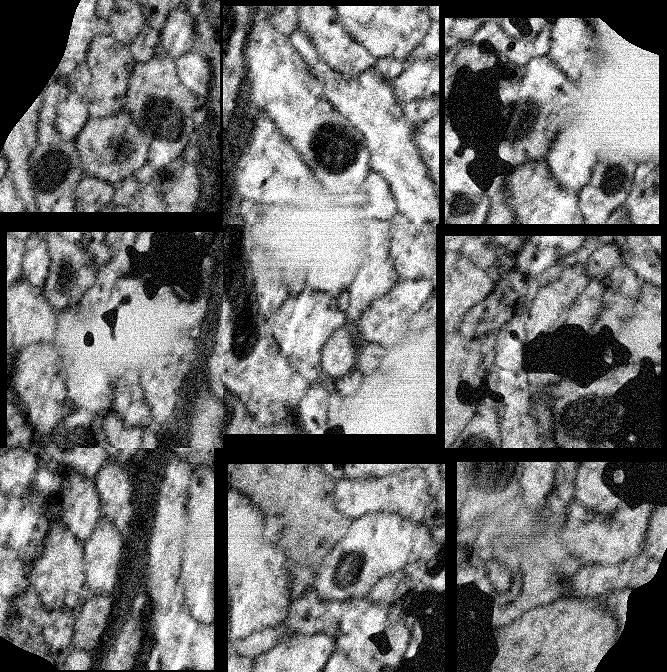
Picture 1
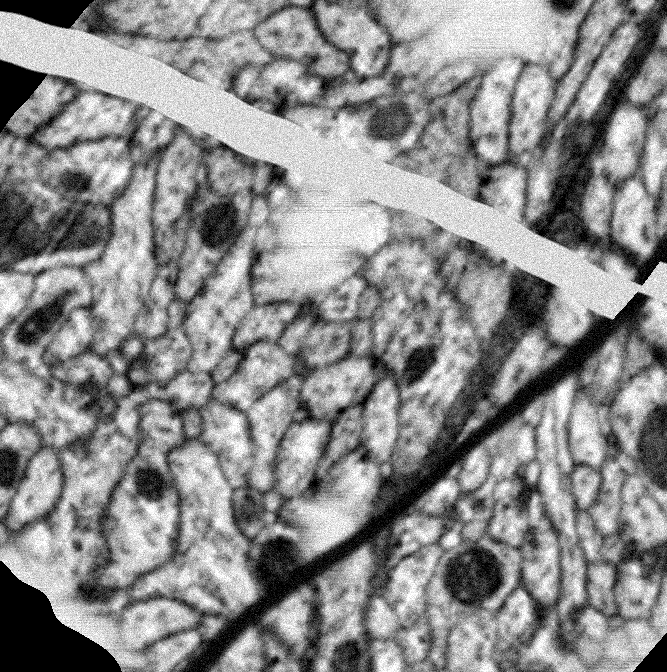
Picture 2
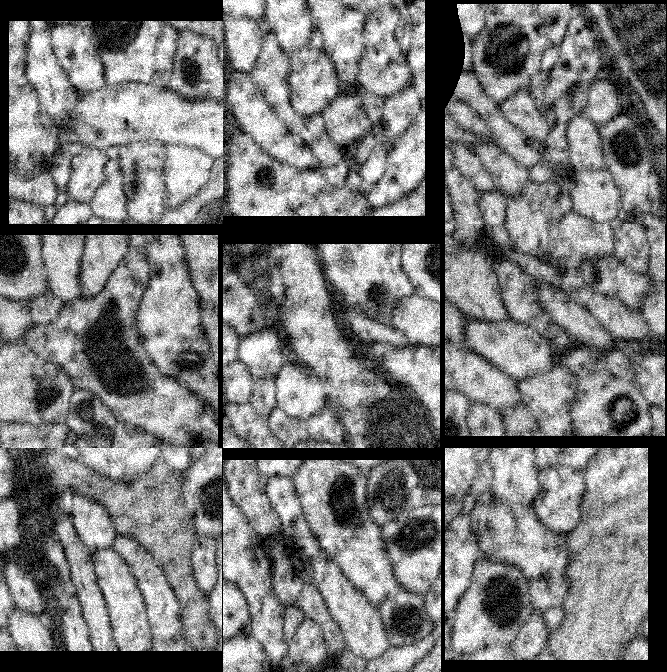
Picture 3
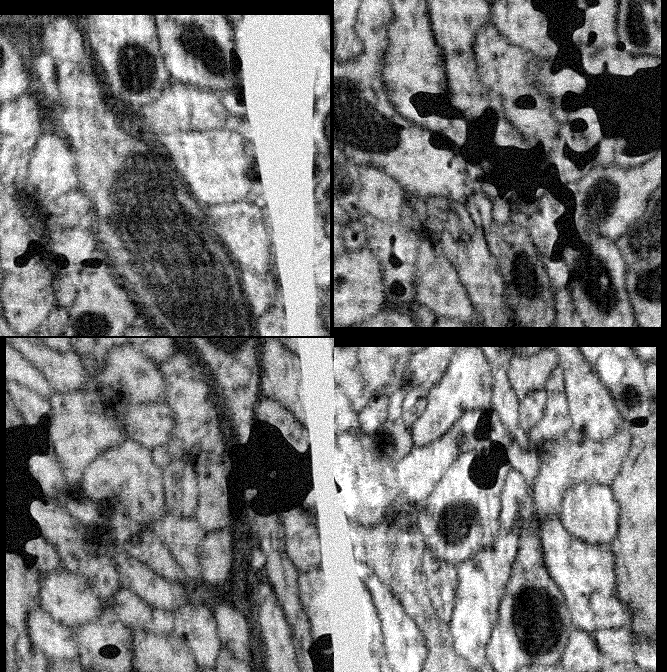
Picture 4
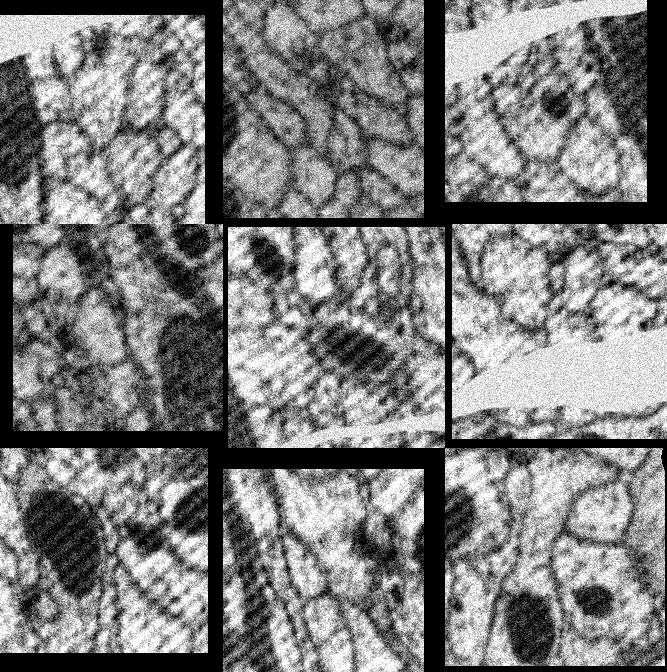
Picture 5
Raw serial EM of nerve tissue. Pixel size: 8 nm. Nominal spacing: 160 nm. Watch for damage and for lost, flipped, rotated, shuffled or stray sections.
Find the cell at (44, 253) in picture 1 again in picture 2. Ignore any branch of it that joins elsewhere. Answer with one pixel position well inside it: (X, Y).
(585, 481)

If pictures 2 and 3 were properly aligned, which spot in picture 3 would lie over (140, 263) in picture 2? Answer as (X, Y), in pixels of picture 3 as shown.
(317, 524)

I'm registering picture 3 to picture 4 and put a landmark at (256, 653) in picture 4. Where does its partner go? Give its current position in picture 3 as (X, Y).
(58, 629)

